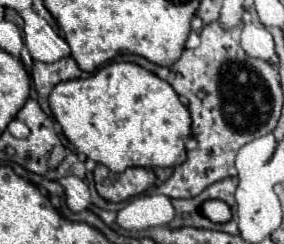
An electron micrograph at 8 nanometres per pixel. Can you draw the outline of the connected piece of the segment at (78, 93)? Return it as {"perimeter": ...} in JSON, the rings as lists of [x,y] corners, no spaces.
{"perimeter":[[[112,62],[90,78],[66,80],[50,92],[50,110],[76,152],[86,154],[112,172],[130,166],[168,168],[186,160],[190,112],[174,88],[132,62]]]}

